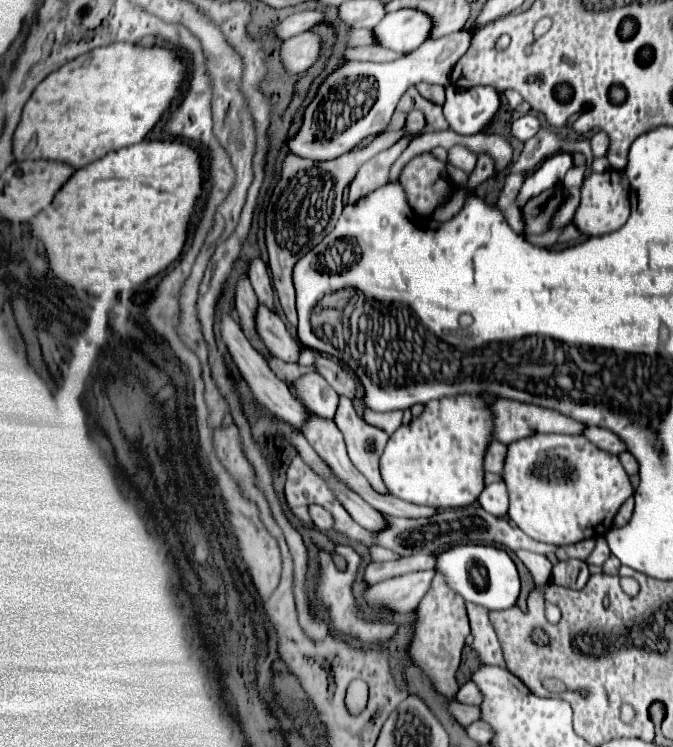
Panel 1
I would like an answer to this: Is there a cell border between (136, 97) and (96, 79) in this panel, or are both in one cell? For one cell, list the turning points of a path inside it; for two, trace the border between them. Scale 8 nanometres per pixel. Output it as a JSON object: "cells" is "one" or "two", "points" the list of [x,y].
{"cells":"one","points":[[128,98],[120,84]]}

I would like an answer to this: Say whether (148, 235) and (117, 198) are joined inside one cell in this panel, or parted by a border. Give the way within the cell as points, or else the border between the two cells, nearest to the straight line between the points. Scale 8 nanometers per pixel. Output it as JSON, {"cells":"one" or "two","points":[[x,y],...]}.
{"cells":"one","points":[[142,236],[142,227]]}

